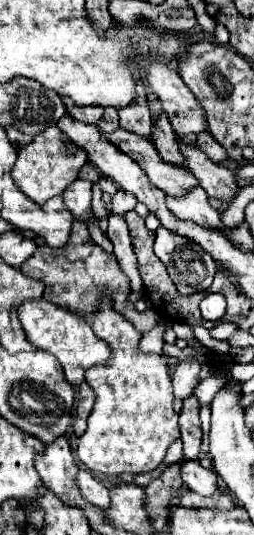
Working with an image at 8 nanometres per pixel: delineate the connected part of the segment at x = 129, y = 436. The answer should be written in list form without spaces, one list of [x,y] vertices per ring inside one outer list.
[[[107,294],[99,296],[99,308],[89,316],[89,322],[93,332],[109,344],[113,356],[109,364],[85,372],[85,380],[95,392],[95,406],[87,418],[87,430],[77,442],[77,460],[93,472],[111,476],[153,470],[165,458],[169,444],[179,438],[167,358],[139,348],[143,334],[113,308]]]

